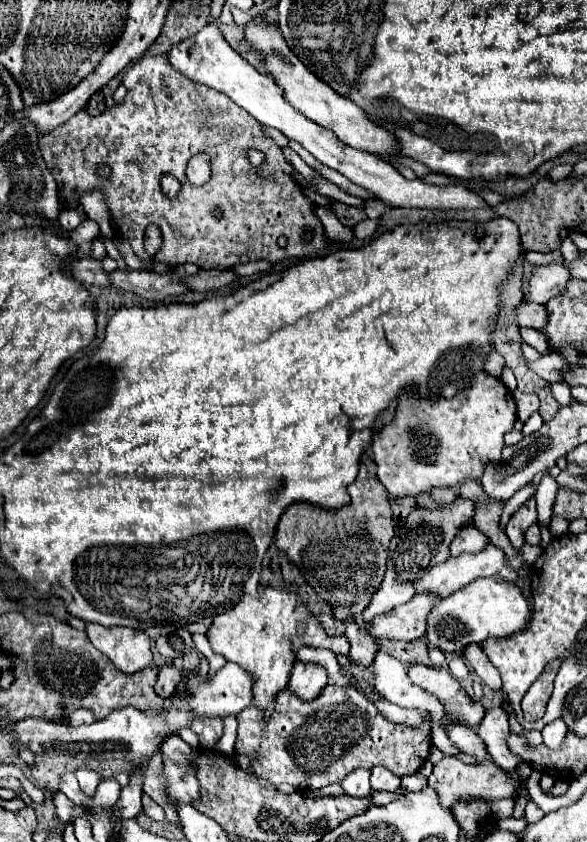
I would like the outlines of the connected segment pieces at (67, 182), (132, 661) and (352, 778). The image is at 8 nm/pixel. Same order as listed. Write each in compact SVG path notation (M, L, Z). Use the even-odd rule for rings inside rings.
M166 58L136 60L124 72L122 82L124 86L130 86L130 92L126 94L126 100L122 104L116 104L112 110L106 110L100 116L88 116L82 110L74 114L66 124L50 130L48 134L42 134L38 140L42 158L58 182L62 206L76 208L78 198L70 196L78 196L86 190L102 190L106 194L116 234L124 236L130 242L134 254L146 264L158 260L170 266L196 264L202 270L234 268L236 264L246 264L250 260L282 262L294 256L310 256L330 244L324 234L324 226L316 216L316 206L304 196L302 188L292 178L294 168L284 158L282 148L278 148L276 142L264 134L262 124L248 116L240 106L204 84L184 80L180 72L170 68ZM248 150L264 152L264 162L258 168L250 164ZM198 152L210 154L212 176L206 184L192 186L186 178L186 164ZM100 164L106 164L112 170L106 180L106 184L110 186L100 186L100 176L96 174L96 168ZM164 174L172 174L182 184L178 196L172 200L166 198L160 190L160 178ZM216 208L222 208L222 218L214 214ZM148 224L158 224L164 238L164 244L154 258L146 254L142 244ZM304 228L312 228L314 236L310 242L302 242ZM280 236L288 238L286 248L278 248Z
M88 624L86 634L90 642L104 652L122 672L138 672L152 664L150 638L136 628L104 628L102 624Z
M356 768L354 772L350 772L344 780L342 780L342 788L348 796L356 796L356 798L366 798L372 788L370 788L370 770L366 768Z

